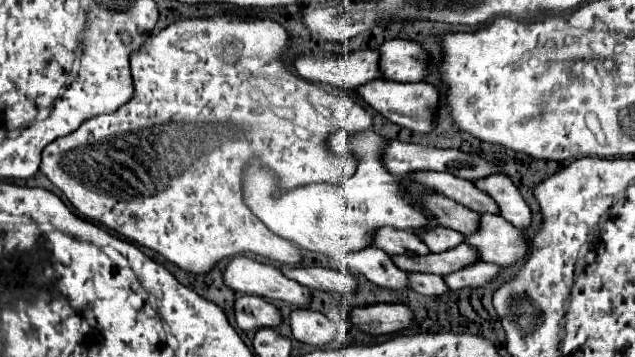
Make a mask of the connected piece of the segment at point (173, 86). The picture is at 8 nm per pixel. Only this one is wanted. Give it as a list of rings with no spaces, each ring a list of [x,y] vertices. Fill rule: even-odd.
[[[215,16],[215,18],[179,20],[179,22],[171,24],[171,26],[167,26],[157,36],[149,36],[147,42],[143,44],[143,48],[131,56],[131,74],[133,74],[133,82],[135,82],[133,100],[127,102],[125,106],[121,106],[113,114],[103,114],[103,116],[97,116],[97,118],[91,118],[89,122],[83,122],[73,134],[67,134],[67,136],[61,136],[61,138],[53,140],[43,150],[41,172],[67,196],[67,200],[83,216],[87,216],[89,220],[101,222],[103,226],[107,226],[109,230],[115,230],[119,236],[125,236],[131,242],[137,242],[141,246],[147,246],[147,248],[159,252],[169,262],[177,264],[179,268],[183,268],[187,272],[193,272],[193,274],[209,272],[215,262],[219,262],[223,258],[229,258],[229,256],[239,256],[239,254],[245,254],[245,252],[259,254],[259,256],[269,258],[269,260],[279,262],[279,264],[299,264],[301,262],[299,250],[291,242],[287,242],[285,238],[279,238],[269,228],[265,228],[265,224],[245,206],[243,194],[241,194],[241,172],[243,172],[245,162],[241,162],[241,154],[249,154],[249,158],[259,154],[261,160],[269,168],[273,168],[277,172],[283,188],[295,188],[295,186],[303,186],[303,184],[311,184],[311,182],[341,182],[343,174],[345,174],[343,160],[335,158],[325,148],[325,138],[329,136],[329,132],[337,132],[337,130],[355,132],[355,130],[371,128],[371,116],[347,92],[329,94],[321,86],[317,86],[313,82],[307,82],[307,80],[303,80],[299,76],[293,76],[285,68],[285,64],[279,60],[279,56],[281,56],[281,52],[283,52],[283,48],[287,44],[289,44],[289,38],[287,38],[285,28],[279,26],[273,20],[243,22],[243,20],[229,18],[229,16]],[[129,170],[137,178],[119,178],[123,174],[129,174]]]

